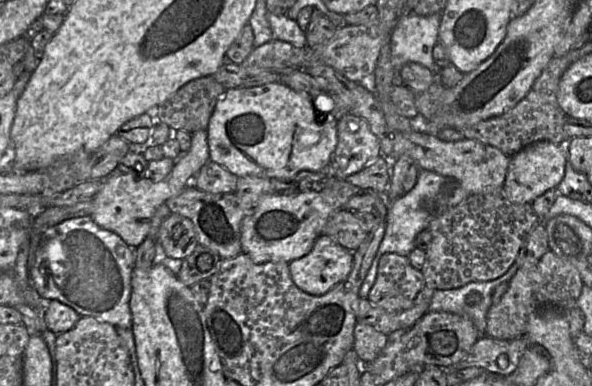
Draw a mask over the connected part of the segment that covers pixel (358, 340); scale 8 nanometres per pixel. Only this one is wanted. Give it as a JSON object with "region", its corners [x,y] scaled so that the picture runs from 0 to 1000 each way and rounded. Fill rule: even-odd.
{"region":[[[601,834],[595,904],[610,946],[628,938],[654,891],[655,868],[637,858],[623,839]]]}

